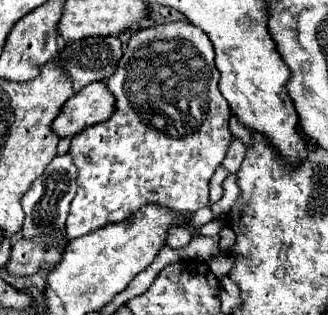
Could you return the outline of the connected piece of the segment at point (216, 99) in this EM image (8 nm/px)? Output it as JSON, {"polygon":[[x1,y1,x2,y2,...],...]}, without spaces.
{"polygon":[[162,24,160,26,150,26,150,28,142,28,142,30,136,30,134,36,130,36,128,44,124,46,124,56,118,64,118,70,114,72,114,76,106,82,110,92,116,96,116,110,114,114,102,122,102,124,94,124,94,128,86,128,86,132,80,132,78,136,74,136,72,140,72,146,70,146,70,154,74,156,74,164,78,166,78,194,74,198,74,210,70,208,70,216,66,220,66,234,70,238,78,238,78,236,84,236,84,234,90,234,94,232,96,228,102,228,110,222,120,222,124,218,128,218,134,210,146,206,146,204,160,204,160,206,168,206,172,210,178,210,178,212,184,212,188,214,188,220,190,216,202,208,202,206,208,206,208,182,214,174,214,170,222,164,224,156,226,156,226,150,228,150,228,144,230,144,230,128,228,128,228,120,232,116,230,108,228,108,228,102,224,100,224,96,220,94,218,90,218,80,220,80,220,72,214,64,214,46,210,42,210,38,196,26,184,26,184,32,180,30,182,24,178,24,178,30,176,32,168,32,166,34,166,40,172,40,172,42,166,42,166,50,162,50]]}

